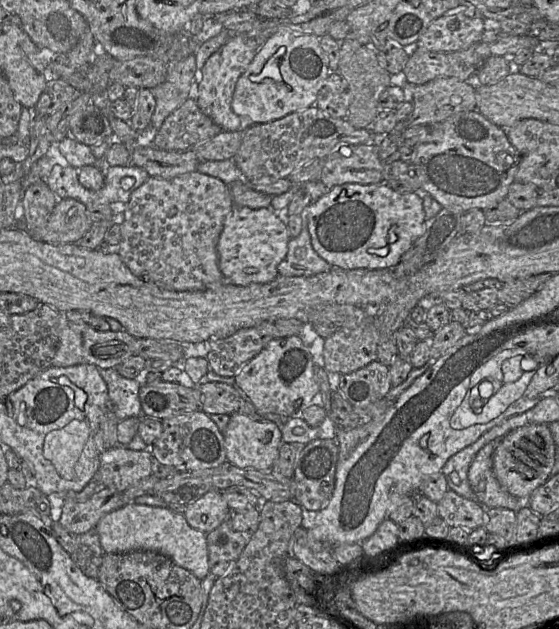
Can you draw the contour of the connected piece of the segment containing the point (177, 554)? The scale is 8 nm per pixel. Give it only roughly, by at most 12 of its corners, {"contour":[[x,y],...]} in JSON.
{"contour":[[131,502],[95,528],[105,554],[155,551],[199,580],[206,534]]}

